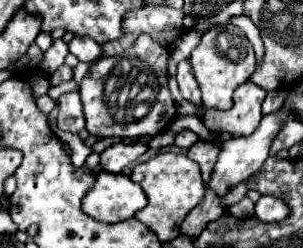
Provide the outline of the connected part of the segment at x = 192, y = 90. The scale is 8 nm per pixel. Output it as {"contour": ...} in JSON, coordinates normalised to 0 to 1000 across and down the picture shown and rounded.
{"contour":[[[620,238],[594,246],[587,254],[587,302],[581,302],[581,319],[587,319],[587,351],[594,351],[594,375],[601,375],[601,399],[640,415],[647,440],[653,440],[647,464],[667,480],[673,431],[667,431],[667,407],[660,407],[660,359],[653,359],[647,319],[627,294],[634,294],[627,286],[627,246]]]}

